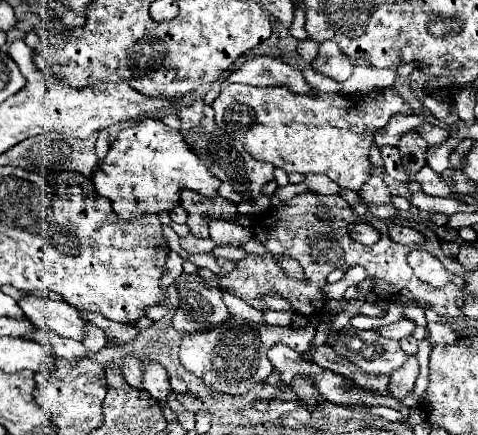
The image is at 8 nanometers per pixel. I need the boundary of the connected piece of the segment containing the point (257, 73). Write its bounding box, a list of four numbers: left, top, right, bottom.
[222,56,312,94]

